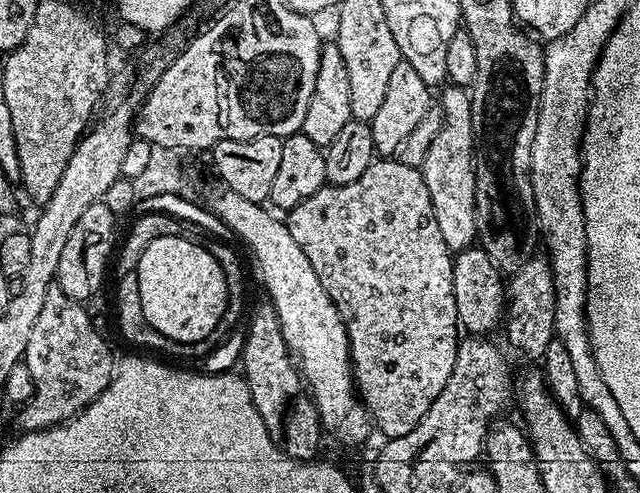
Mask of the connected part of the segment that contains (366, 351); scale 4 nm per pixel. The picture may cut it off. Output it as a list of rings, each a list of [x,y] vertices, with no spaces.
[[[376,159],[354,183],[345,185],[329,185],[325,183],[310,199],[298,203],[298,207],[287,210],[286,224],[290,235],[294,235],[294,243],[306,251],[306,259],[310,259],[310,267],[318,275],[322,287],[330,295],[334,307],[340,312],[340,317],[344,320],[344,326],[348,332],[348,342],[352,352],[352,375],[356,382],[358,396],[364,403],[364,408],[368,410],[369,417],[372,418],[373,426],[377,430],[381,429],[385,438],[401,437],[414,427],[430,411],[430,403],[442,395],[442,387],[446,387],[446,379],[450,379],[450,371],[454,371],[454,359],[456,358],[456,347],[458,336],[458,307],[454,303],[454,283],[452,282],[452,262],[454,260],[453,250],[446,247],[446,239],[442,239],[442,231],[438,231],[438,219],[434,219],[434,207],[430,203],[430,191],[426,191],[426,179],[423,172],[414,166],[407,166],[399,159]]]

